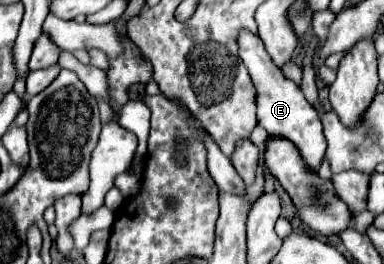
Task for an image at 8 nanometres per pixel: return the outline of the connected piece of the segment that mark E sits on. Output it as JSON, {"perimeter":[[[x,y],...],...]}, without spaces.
{"perimeter":[[[241,31],[239,57],[243,59],[243,63],[251,75],[251,81],[255,85],[255,91],[257,91],[257,123],[261,123],[269,135],[281,133],[285,139],[293,141],[295,147],[301,151],[305,163],[309,167],[313,167],[313,171],[317,171],[319,163],[325,155],[325,147],[327,147],[317,111],[305,101],[301,89],[279,71],[279,67],[267,55],[265,45],[257,35],[253,35],[249,31]]]}

